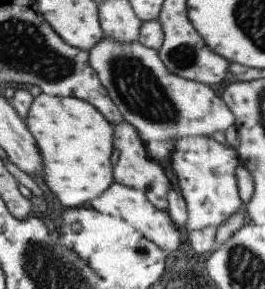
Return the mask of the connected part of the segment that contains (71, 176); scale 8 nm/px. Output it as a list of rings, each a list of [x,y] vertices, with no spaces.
[[[41,94],[33,100],[27,122],[41,146],[45,184],[65,206],[83,206],[85,202],[100,197],[116,181],[111,162],[115,152],[113,128],[93,104],[75,97],[53,98]]]

